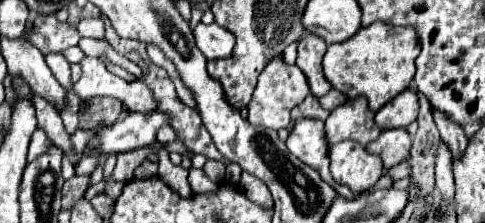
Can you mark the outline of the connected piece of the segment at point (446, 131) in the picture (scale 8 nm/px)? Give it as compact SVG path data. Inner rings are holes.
M434 112L434 120L436 120L438 132L442 136L442 142L448 146L448 150L452 154L452 162L460 160L462 152L466 150L466 144L468 144L464 132L458 130L458 128L454 128L454 124L450 124L446 120L446 116L442 116L442 112Z

